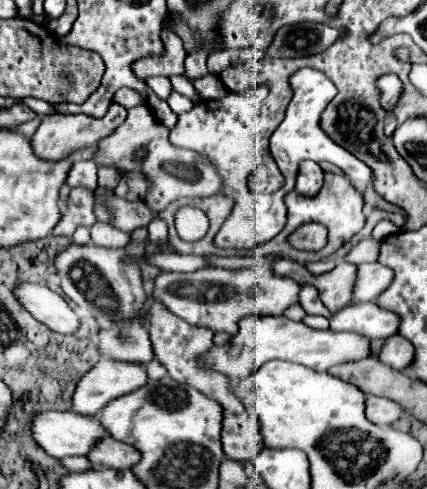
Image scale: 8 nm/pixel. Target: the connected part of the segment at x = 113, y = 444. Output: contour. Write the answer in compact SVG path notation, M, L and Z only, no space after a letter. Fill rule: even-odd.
M106 436L106 438L100 438L92 446L92 450L86 454L86 458L96 468L104 466L104 468L114 468L114 470L124 470L124 468L130 468L132 464L136 464L140 454L132 446Z

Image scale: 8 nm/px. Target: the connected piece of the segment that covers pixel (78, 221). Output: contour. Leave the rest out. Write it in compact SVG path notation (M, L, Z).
M82 186L72 188L68 202L66 202L66 210L64 210L60 222L56 224L56 228L52 230L52 234L70 238L78 226L92 226L94 222L96 222L96 216L94 216L92 192Z

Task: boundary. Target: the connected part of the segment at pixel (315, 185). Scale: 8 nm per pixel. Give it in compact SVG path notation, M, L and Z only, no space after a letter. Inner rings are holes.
M304 160L300 164L294 190L302 196L316 196L320 188L322 188L322 168L312 160Z

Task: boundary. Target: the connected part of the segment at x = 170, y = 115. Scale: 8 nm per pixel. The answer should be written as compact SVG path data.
M150 94L150 96L148 96L148 106L150 106L152 114L154 114L164 126L172 128L172 126L176 124L176 114L170 110L170 106L166 104L166 100L158 98L156 94Z

